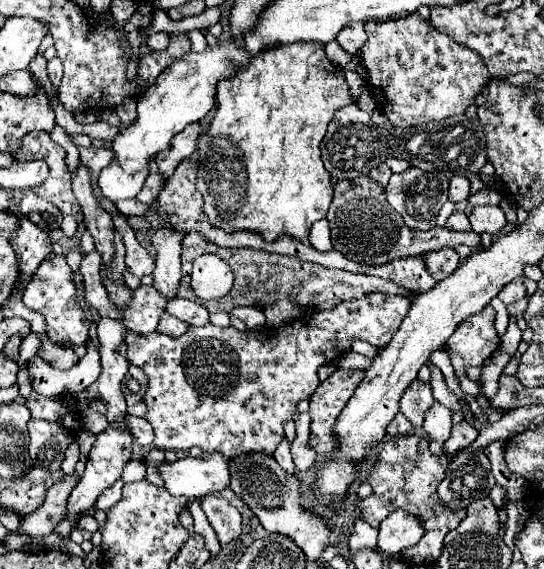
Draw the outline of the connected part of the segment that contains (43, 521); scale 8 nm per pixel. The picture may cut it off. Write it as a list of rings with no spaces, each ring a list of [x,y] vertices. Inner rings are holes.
[[[75,472],[71,476],[63,476],[59,482],[55,482],[47,490],[45,502],[33,514],[29,514],[21,520],[23,534],[49,536],[53,532],[53,524],[57,524],[57,520],[61,520],[61,508],[65,508],[65,496],[69,496],[69,492],[77,484],[77,480],[79,480],[79,474]]]

